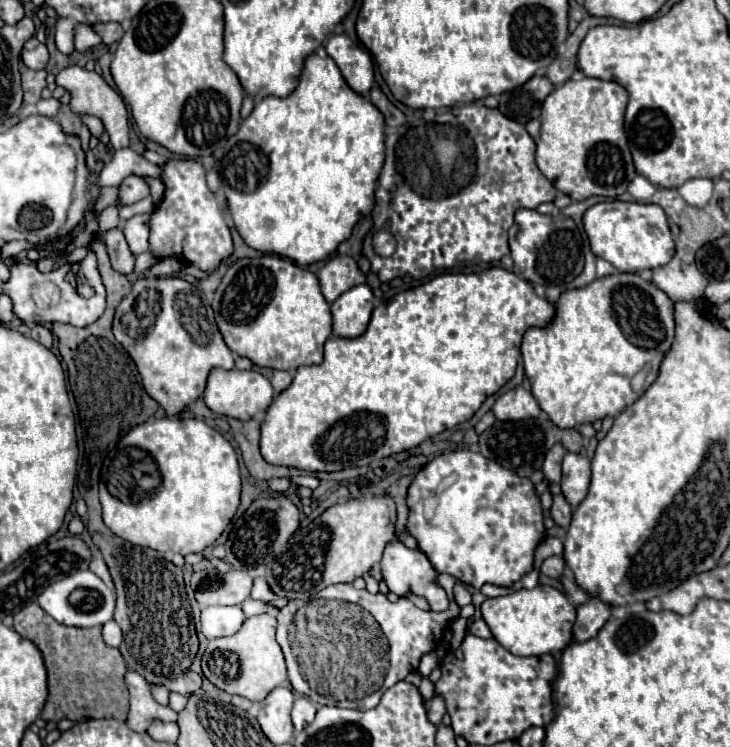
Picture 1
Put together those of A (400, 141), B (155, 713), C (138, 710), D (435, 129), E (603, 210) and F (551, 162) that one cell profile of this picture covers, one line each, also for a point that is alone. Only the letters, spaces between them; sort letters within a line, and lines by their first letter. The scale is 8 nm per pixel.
A D
B C
E
F

